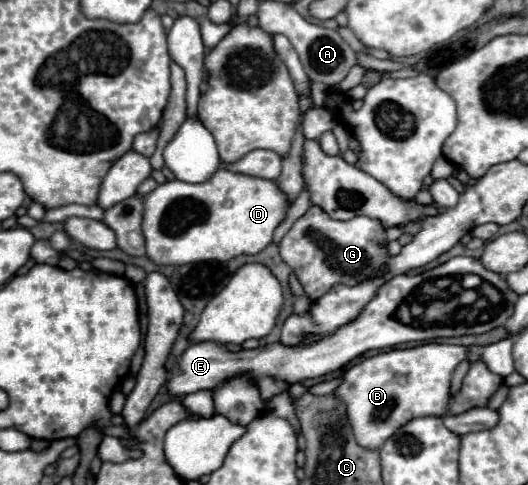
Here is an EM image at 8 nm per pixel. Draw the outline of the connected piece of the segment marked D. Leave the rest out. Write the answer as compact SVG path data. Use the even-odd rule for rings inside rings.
M219 168L207 182L189 184L181 180L167 180L159 184L153 192L149 192L143 200L143 236L147 246L147 258L155 264L183 266L199 262L225 262L241 256L241 254L257 254L267 244L271 244L273 230L285 218L287 202L283 202L283 194L279 194L279 186L271 180L251 178L245 174L235 174Z

